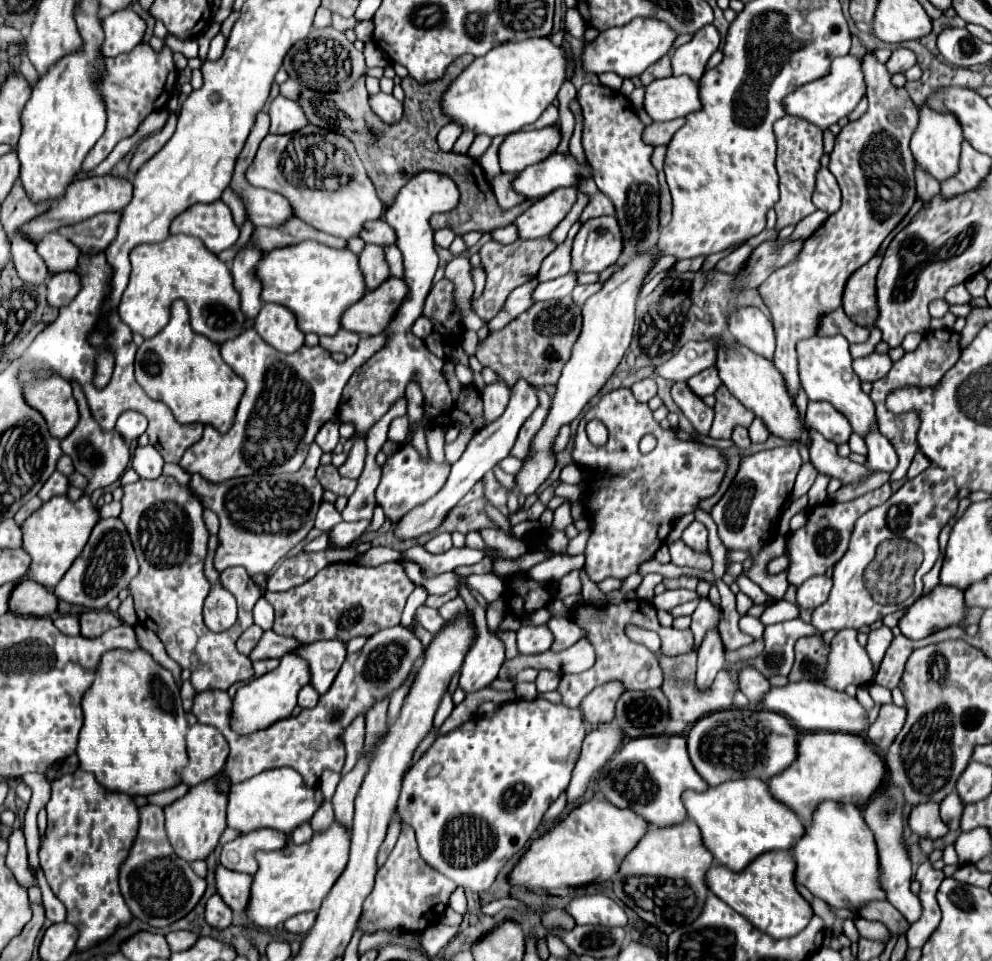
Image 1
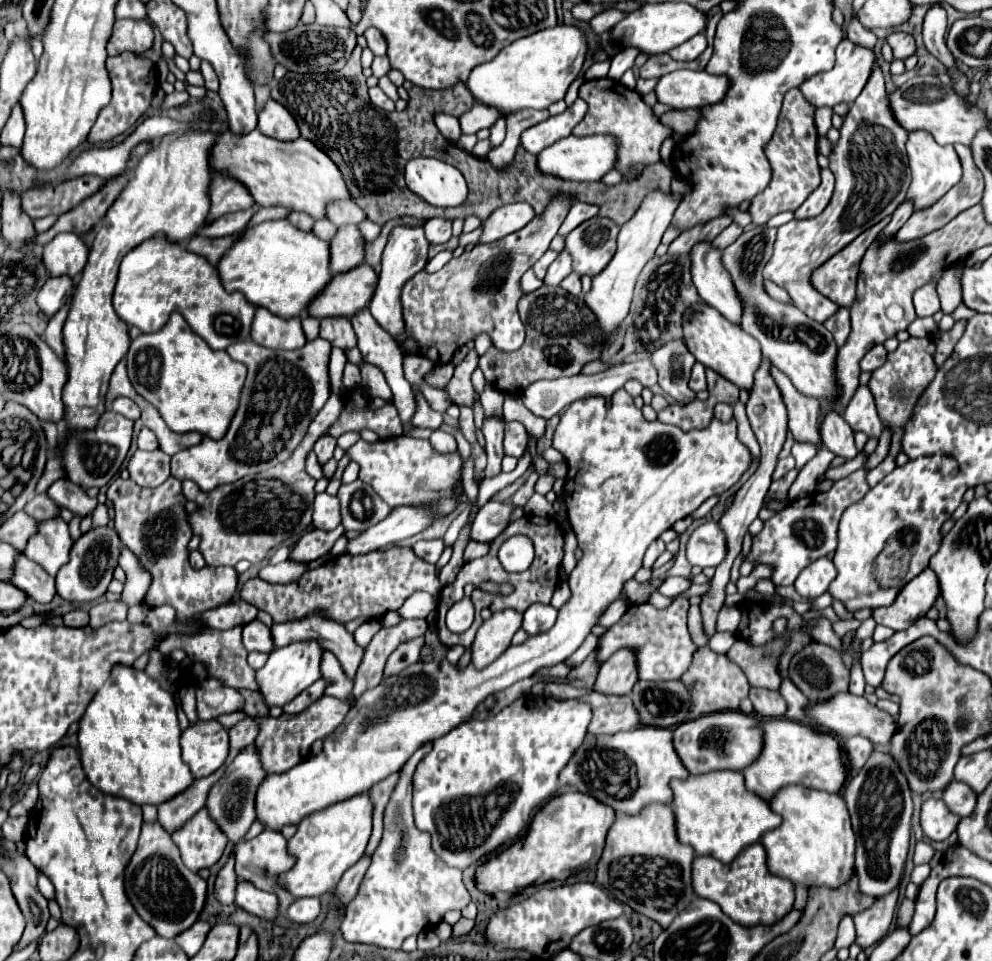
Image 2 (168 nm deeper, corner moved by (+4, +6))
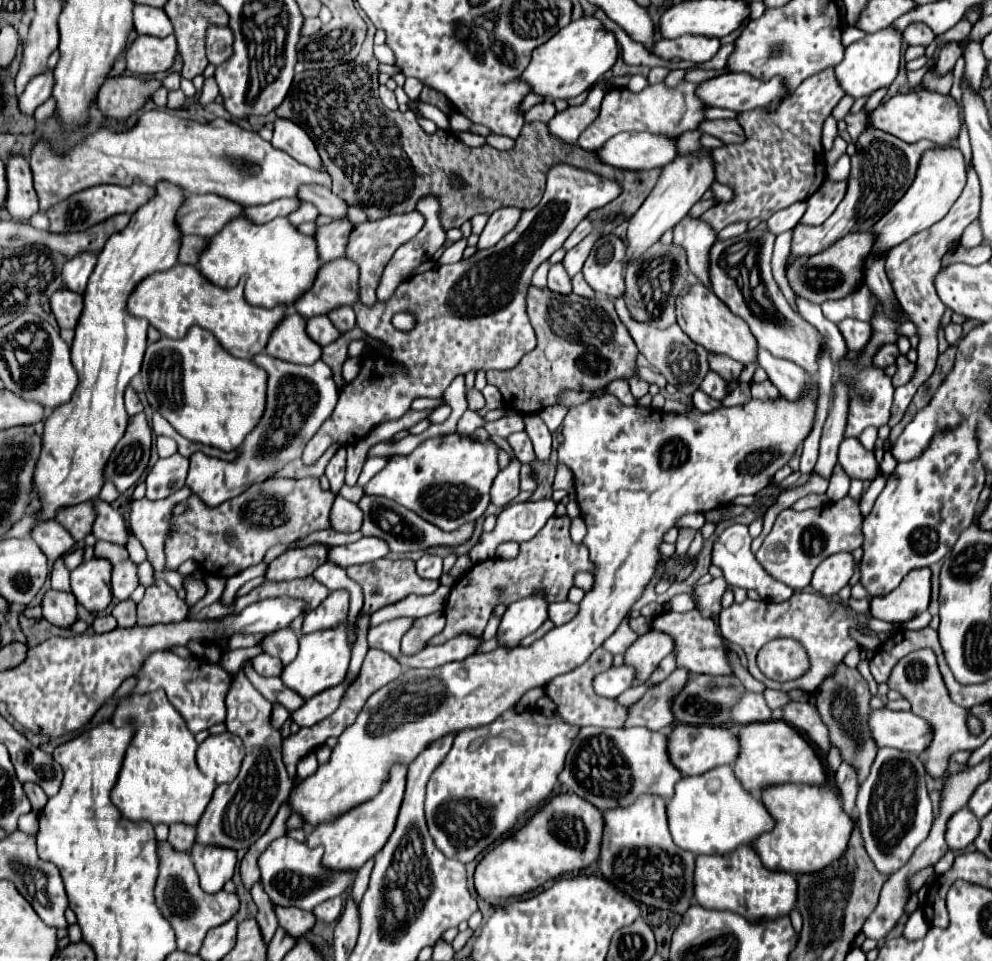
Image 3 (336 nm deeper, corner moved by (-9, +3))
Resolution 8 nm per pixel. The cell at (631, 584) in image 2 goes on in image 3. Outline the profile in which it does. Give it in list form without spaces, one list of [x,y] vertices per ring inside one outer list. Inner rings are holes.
[[[677,595],[677,597],[673,597],[669,603],[671,603],[671,609],[677,611],[677,613],[679,613],[679,611],[685,613],[685,611],[691,611],[691,609],[695,607],[689,595]]]

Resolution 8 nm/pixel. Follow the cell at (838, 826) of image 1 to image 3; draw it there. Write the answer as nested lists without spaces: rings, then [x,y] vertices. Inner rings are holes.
[[[769,785],[761,791],[761,803],[775,819],[775,827],[769,833],[759,835],[751,847],[759,853],[761,863],[767,869],[797,873],[813,873],[835,861],[845,851],[849,833],[853,831],[853,819],[841,813],[841,801],[837,793],[825,785]]]

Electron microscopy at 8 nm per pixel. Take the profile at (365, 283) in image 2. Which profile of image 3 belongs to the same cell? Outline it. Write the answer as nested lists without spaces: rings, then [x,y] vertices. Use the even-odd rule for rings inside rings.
[[[347,257],[323,263],[315,283],[293,303],[293,309],[309,319],[315,315],[327,315],[341,305],[353,305],[359,301],[357,277],[357,265]]]

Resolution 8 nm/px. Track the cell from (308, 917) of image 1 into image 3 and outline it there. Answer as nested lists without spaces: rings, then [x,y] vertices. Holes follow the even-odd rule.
[[[341,897],[329,899],[329,901],[325,901],[325,903],[321,903],[321,905],[317,905],[317,907],[313,909],[315,917],[317,917],[319,921],[325,921],[325,923],[337,921],[339,915],[341,915],[341,911],[343,911],[343,899],[341,899]]]

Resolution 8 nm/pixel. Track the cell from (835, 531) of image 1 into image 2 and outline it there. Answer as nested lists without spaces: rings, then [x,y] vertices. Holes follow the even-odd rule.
[[[856,470],[850,476],[834,482],[834,486],[828,492],[814,492],[804,498],[792,500],[784,506],[782,512],[778,512],[774,518],[764,522],[764,528],[758,536],[754,536],[752,552],[748,560],[756,560],[760,564],[772,564],[776,566],[772,574],[772,582],[776,586],[790,586],[798,578],[798,574],[812,564],[814,560],[828,556],[836,550],[836,532],[838,522],[844,514],[844,510],[862,500],[866,492],[870,490],[870,484],[866,482],[864,470]]]

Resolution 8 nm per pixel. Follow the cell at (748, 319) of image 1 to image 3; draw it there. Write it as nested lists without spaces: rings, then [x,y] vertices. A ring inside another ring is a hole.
[[[689,213],[673,227],[673,243],[681,245],[687,253],[689,269],[697,279],[709,287],[709,245],[717,239],[715,231],[701,219],[693,219]]]

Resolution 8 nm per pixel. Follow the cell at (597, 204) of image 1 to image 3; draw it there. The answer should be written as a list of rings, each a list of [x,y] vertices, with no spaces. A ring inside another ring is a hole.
[[[583,219],[575,229],[573,229],[573,233],[567,237],[567,241],[563,243],[563,249],[565,251],[569,251],[569,249],[573,249],[585,235],[589,235],[591,233],[591,229],[593,229],[593,225],[591,225],[591,221],[589,219]]]

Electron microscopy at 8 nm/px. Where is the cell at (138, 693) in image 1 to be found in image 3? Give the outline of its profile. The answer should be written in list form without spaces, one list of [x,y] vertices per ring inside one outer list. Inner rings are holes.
[[[159,689],[139,697],[123,697],[113,713],[113,723],[119,727],[125,723],[135,725],[135,737],[111,793],[111,799],[123,817],[129,821],[149,821],[151,825],[197,825],[217,783],[199,771],[195,763],[197,741],[189,733],[183,717],[167,701],[165,693]]]

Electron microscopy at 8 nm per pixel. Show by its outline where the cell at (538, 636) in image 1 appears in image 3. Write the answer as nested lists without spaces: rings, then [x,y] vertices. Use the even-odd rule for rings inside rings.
[[[571,601],[551,603],[551,605],[549,605],[549,619],[551,619],[555,625],[563,625],[563,623],[571,621],[571,617],[575,617],[577,611],[579,611],[579,605],[577,605],[577,603],[571,603]]]

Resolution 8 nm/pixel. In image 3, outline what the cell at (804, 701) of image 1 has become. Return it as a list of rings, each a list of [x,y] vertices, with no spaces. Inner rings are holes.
[[[883,707],[871,711],[869,725],[879,747],[893,747],[921,755],[933,739],[933,727],[911,711],[891,711]]]

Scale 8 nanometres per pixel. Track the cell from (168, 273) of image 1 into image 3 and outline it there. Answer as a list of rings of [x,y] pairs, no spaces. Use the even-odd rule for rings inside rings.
[[[173,265],[165,273],[149,275],[129,297],[129,313],[147,319],[165,337],[183,339],[189,327],[199,325],[211,331],[219,343],[241,359],[253,359],[263,353],[271,333],[285,319],[287,305],[275,305],[273,309],[255,307],[245,301],[243,289],[221,289],[197,273],[193,265]]]

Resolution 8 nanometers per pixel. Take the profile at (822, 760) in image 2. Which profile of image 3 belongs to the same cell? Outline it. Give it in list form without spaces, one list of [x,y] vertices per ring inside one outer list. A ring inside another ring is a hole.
[[[763,721],[763,723],[749,723],[737,727],[739,739],[739,755],[733,763],[733,775],[739,779],[743,789],[751,795],[759,797],[761,789],[767,785],[779,783],[811,783],[811,785],[825,785],[827,775],[817,757],[815,749],[799,735],[789,723],[785,721]]]

